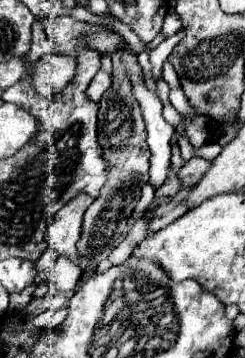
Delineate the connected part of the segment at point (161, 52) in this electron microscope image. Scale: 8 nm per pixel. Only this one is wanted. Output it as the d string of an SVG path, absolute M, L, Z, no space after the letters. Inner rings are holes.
M182 27L180 31L176 31L174 35L170 35L170 37L166 37L156 49L152 49L150 51L150 63L152 63L152 75L154 75L154 79L158 79L162 73L162 63L168 59L168 55L170 55L170 51L174 49L174 45L178 45L178 41L182 41L182 37L186 35L186 29Z

